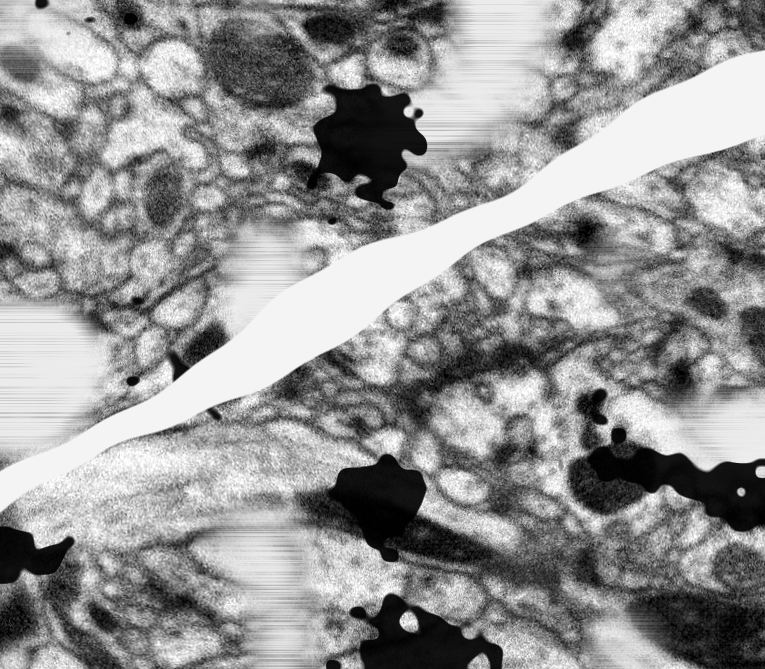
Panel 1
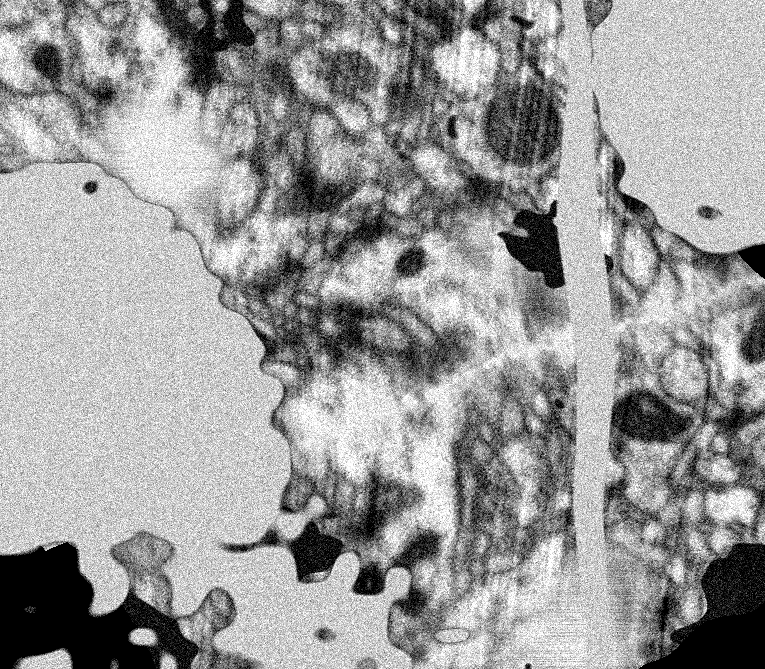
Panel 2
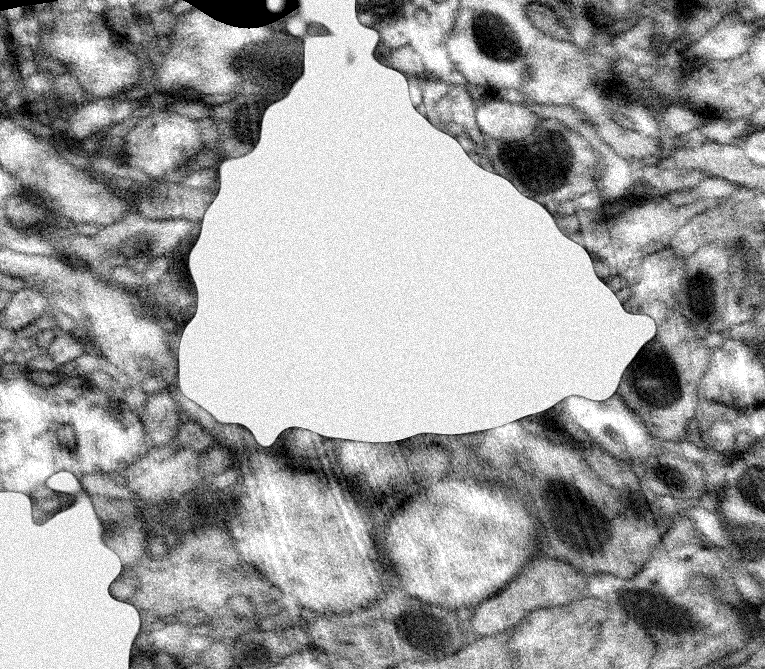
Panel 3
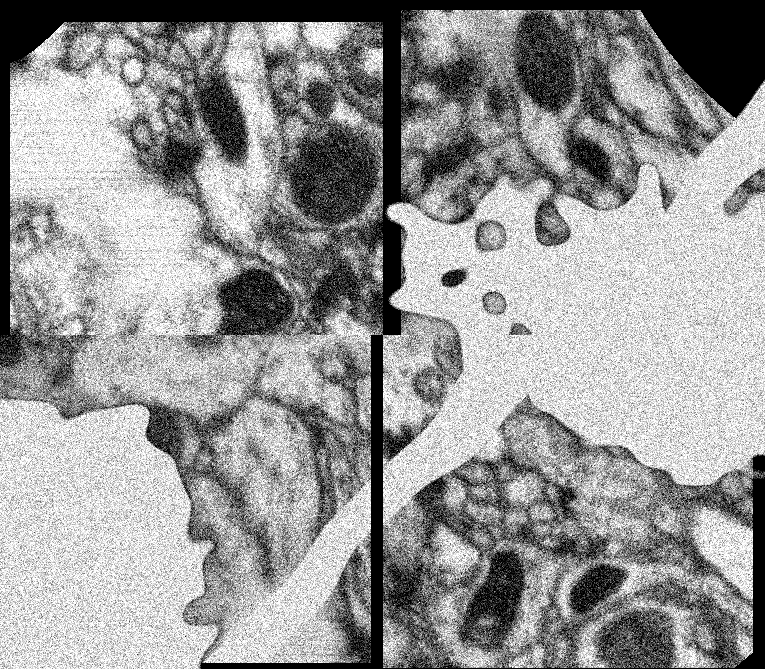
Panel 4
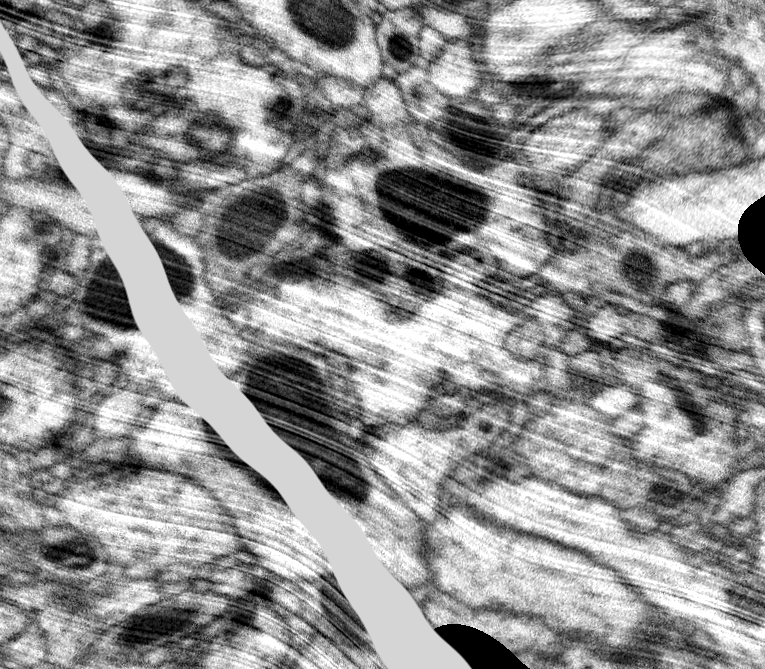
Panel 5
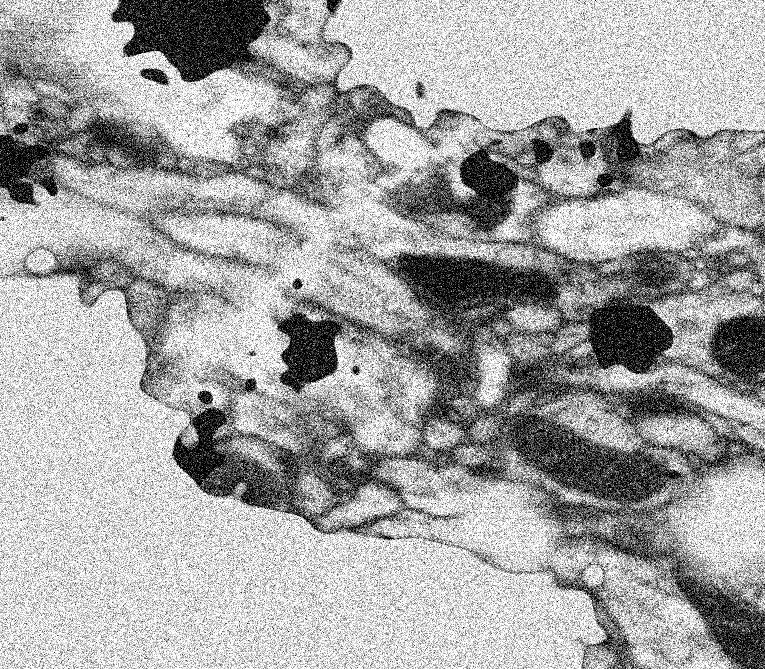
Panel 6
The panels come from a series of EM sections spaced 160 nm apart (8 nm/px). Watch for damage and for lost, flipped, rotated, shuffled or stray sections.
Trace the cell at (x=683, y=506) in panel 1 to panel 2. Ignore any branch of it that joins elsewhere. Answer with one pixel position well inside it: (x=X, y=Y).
(x=476, y=623)

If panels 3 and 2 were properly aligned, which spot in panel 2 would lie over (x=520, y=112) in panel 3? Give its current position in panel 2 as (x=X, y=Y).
(x=692, y=392)

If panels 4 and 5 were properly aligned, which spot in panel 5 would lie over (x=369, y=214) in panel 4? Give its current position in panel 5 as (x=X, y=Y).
(x=295, y=217)

